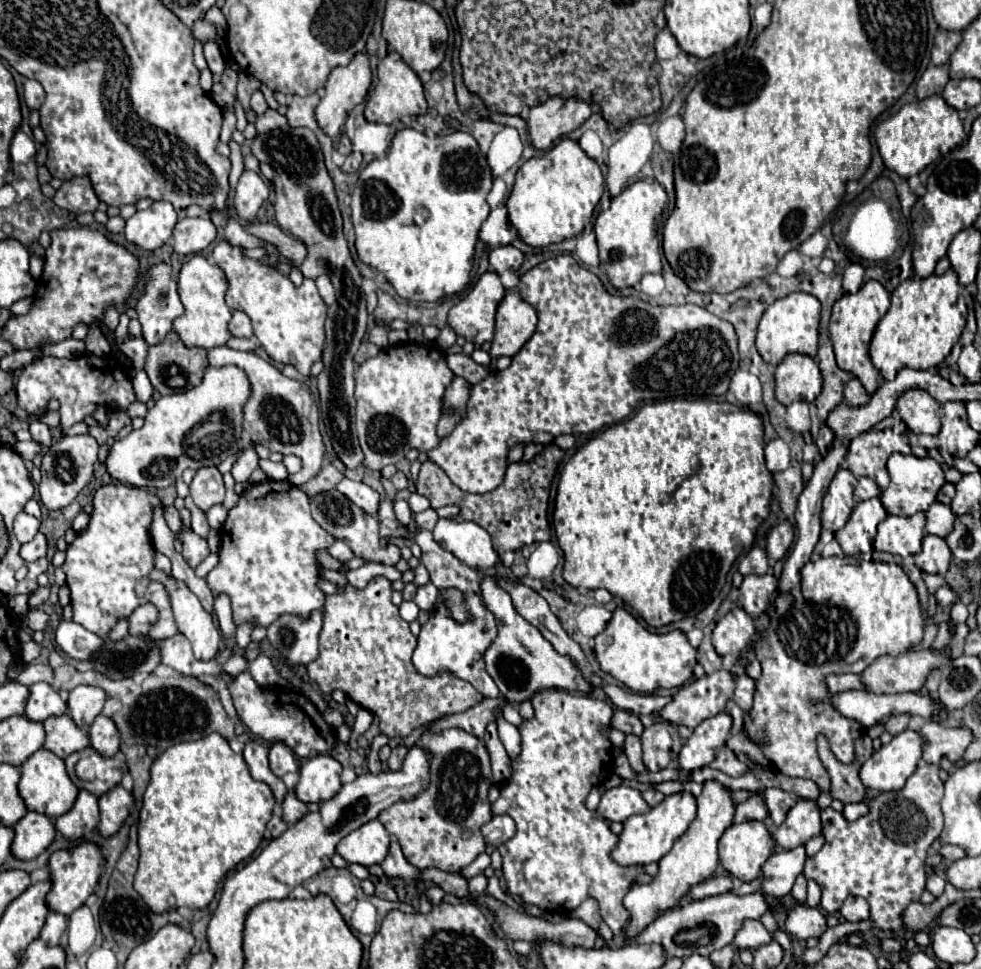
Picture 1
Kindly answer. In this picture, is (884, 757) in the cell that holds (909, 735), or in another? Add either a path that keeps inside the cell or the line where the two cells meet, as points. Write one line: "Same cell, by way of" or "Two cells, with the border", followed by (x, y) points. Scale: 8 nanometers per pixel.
Same cell, by way of (892, 756)

